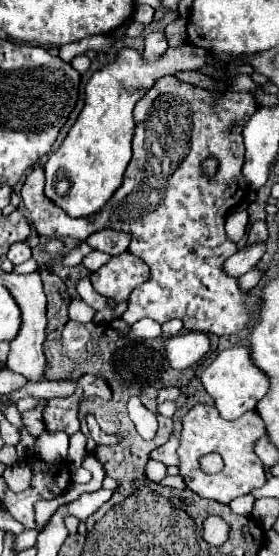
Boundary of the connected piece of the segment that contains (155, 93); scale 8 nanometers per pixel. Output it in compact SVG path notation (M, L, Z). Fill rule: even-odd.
M162 76L154 82L154 86L138 100L134 108L134 140L132 150L134 156L126 168L124 184L110 198L110 202L96 214L86 218L70 218L50 202L44 194L44 168L34 168L20 192L24 208L30 212L32 224L36 232L44 238L78 238L84 240L90 236L90 230L114 228L132 234L130 254L138 256L150 266L150 280L138 286L128 300L128 310L124 312L124 320L134 324L140 318L152 318L156 322L166 322L170 318L178 318L184 322L184 330L188 332L210 332L216 336L230 336L244 330L252 324L258 314L248 306L248 292L240 290L238 278L226 276L222 272L222 264L230 254L238 250L234 242L226 238L224 220L230 208L236 208L244 196L248 194L248 184L242 176L244 164L244 142L242 142L242 124L258 110L258 102L252 92L222 92L214 94L210 90L198 88L194 84L186 84L176 80L176 76ZM206 158L218 160L218 170L212 178L206 178L202 172L202 162Z

